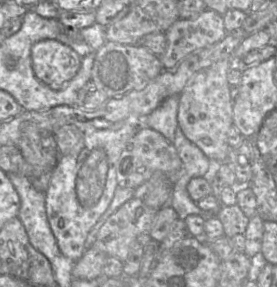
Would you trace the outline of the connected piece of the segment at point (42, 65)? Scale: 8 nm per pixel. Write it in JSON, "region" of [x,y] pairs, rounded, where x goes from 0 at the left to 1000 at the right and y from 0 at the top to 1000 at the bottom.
{"region":[[[202,136],[144,139],[112,164],[126,265],[191,314],[242,296],[278,258],[296,199]]]}

